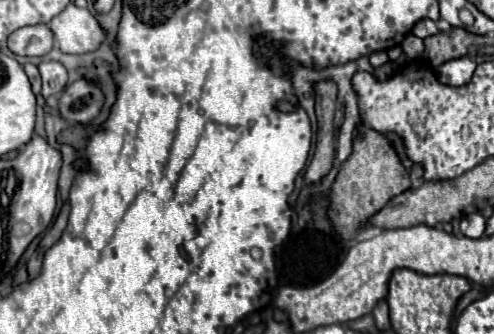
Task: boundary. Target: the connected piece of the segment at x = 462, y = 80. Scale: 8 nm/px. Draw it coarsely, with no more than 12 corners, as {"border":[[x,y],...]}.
{"border":[[458,58],[442,64],[440,84],[460,88],[472,80],[476,62]]}

